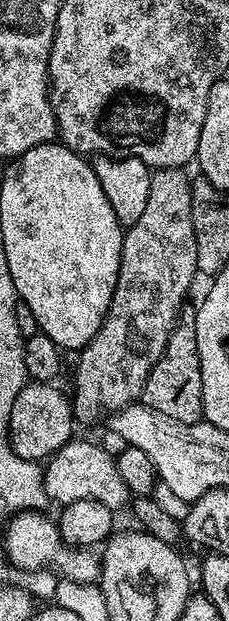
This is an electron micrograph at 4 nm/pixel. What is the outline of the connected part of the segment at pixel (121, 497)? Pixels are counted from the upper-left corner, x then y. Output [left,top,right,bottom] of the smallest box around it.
[43,440,130,512]

